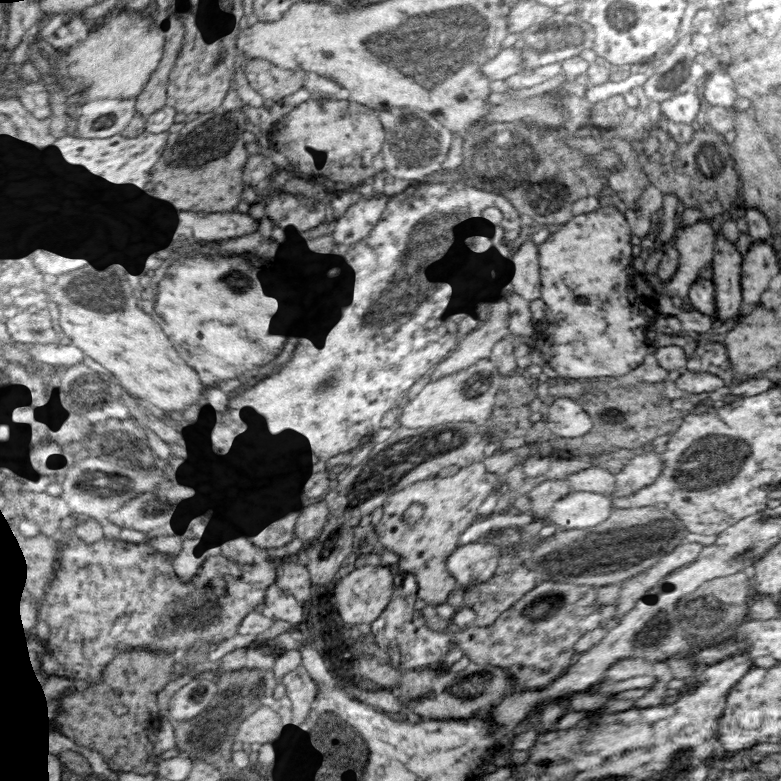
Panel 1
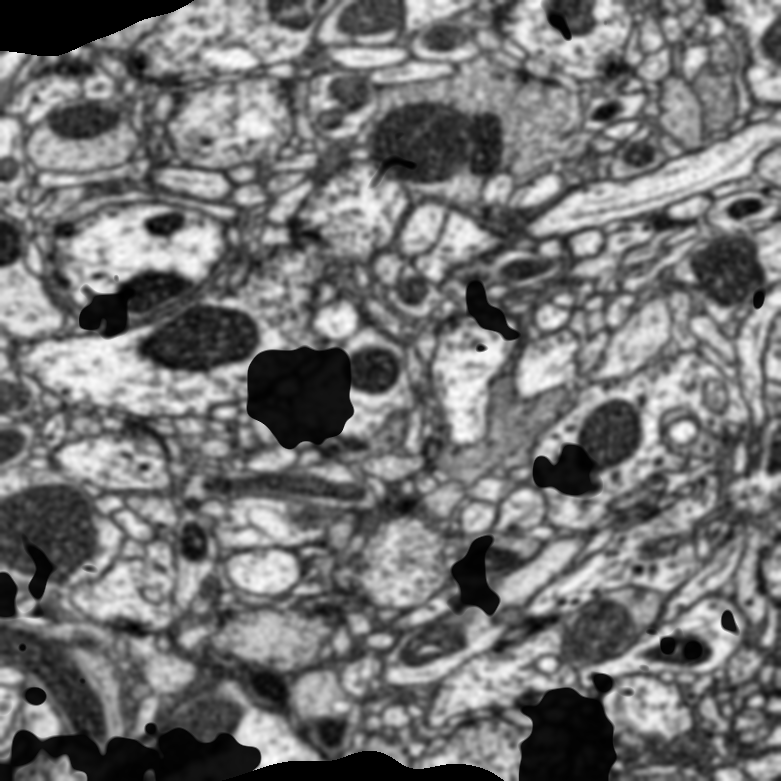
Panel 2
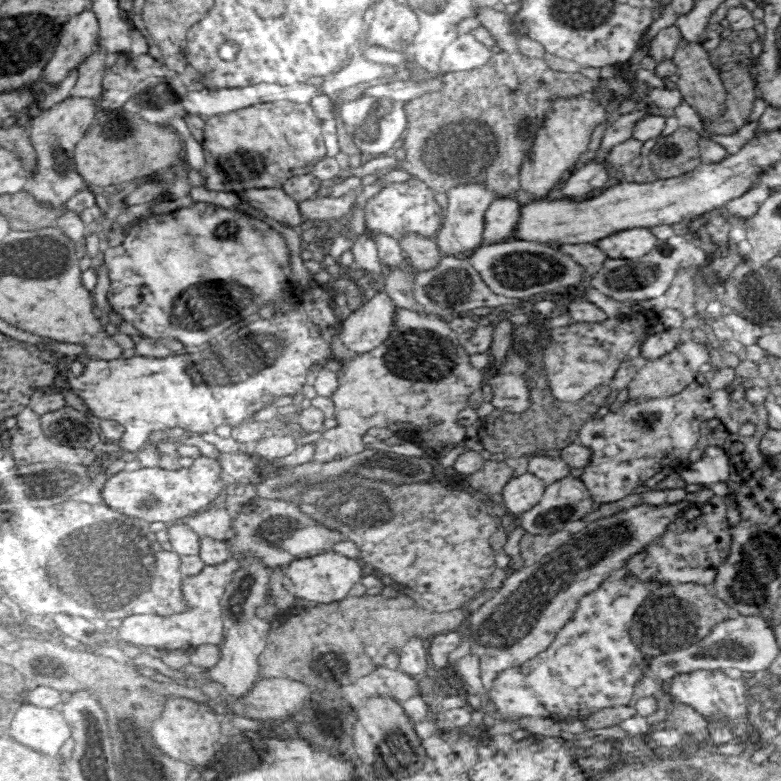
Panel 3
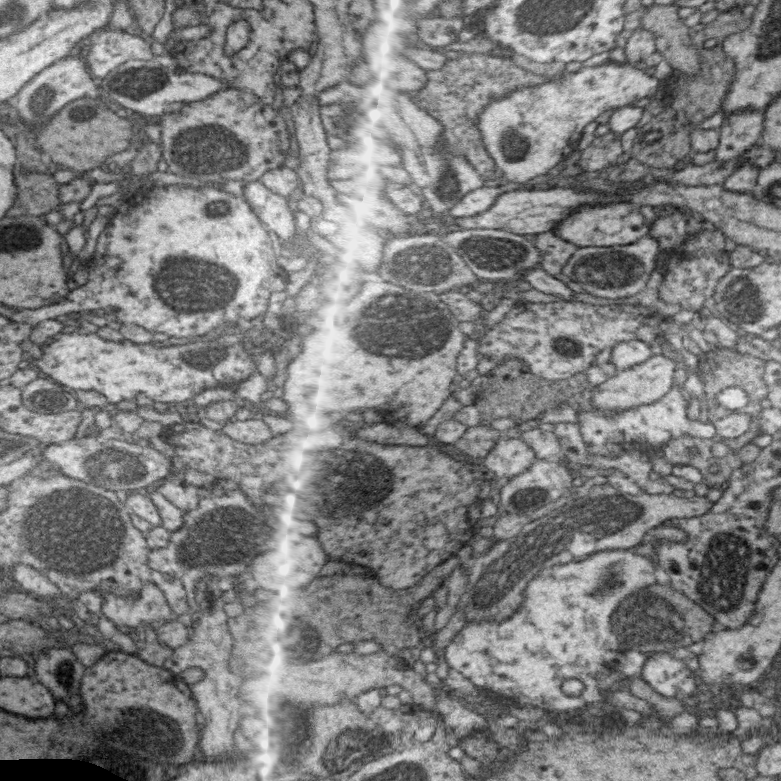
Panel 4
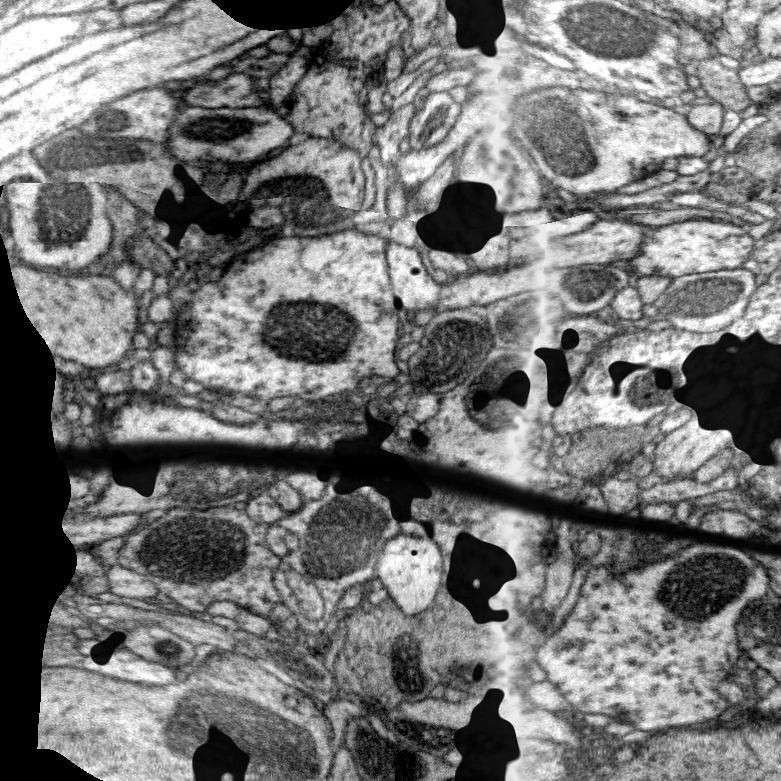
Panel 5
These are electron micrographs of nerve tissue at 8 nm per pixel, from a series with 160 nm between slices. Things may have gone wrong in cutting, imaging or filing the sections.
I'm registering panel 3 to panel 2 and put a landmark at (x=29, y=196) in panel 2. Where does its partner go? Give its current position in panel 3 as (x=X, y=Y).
(x=87, y=203)

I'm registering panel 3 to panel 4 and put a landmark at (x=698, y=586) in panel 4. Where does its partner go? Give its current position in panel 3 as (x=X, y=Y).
(x=729, y=585)

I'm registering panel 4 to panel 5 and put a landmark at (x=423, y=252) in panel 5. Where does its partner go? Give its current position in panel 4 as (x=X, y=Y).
(x=303, y=206)

